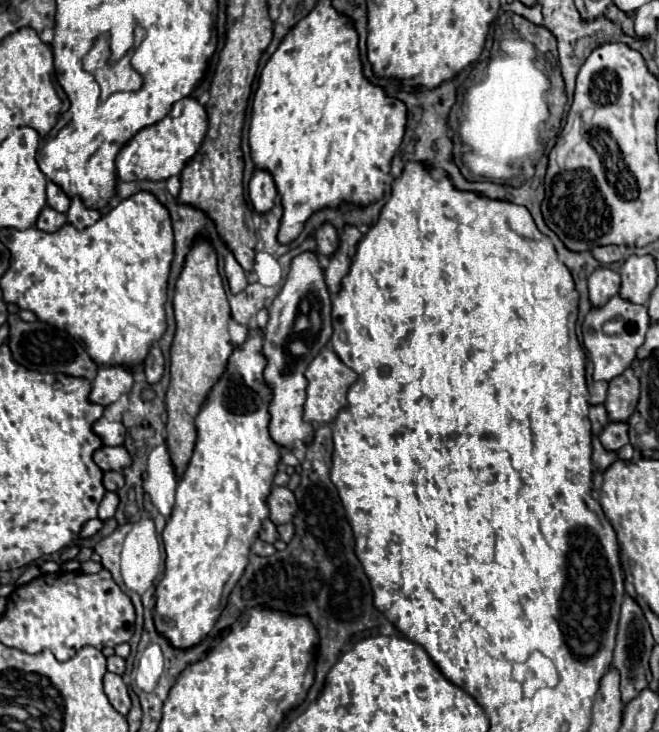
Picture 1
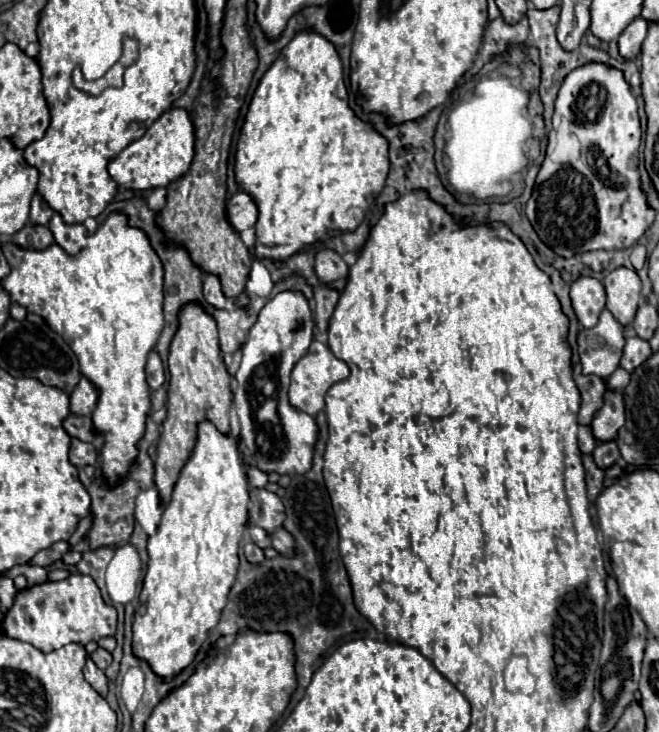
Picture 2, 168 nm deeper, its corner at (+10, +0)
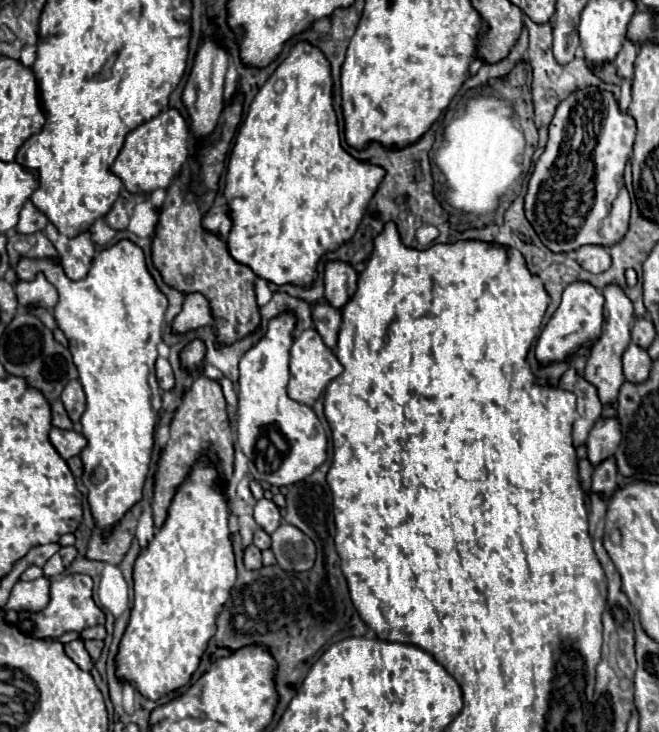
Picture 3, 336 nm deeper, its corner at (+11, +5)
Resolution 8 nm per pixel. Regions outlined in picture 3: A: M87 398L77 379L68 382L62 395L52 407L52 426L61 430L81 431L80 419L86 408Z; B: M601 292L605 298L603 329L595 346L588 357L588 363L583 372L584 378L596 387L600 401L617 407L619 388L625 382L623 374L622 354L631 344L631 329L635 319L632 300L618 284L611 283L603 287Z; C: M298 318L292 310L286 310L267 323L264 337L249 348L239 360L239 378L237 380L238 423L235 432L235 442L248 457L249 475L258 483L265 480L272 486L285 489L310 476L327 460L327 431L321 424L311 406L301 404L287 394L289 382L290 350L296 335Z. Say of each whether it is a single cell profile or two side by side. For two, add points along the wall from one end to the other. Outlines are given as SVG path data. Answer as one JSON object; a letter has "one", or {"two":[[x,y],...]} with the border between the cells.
{"A":{"two":[[60,397],[67,413],[73,428]]},"B":"one","C":"one"}

